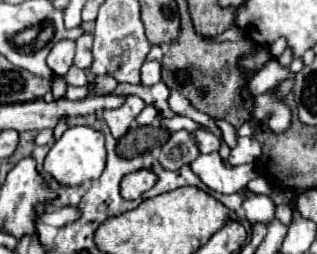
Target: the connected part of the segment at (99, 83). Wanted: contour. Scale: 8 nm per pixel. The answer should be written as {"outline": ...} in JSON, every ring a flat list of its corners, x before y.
{"outline":[[102,75,102,77,96,77,95,79,88,81,94,83,94,89,90,90,90,94,94,93,111,93,116,89,116,85,118,85,118,81,112,77,112,75]]}

